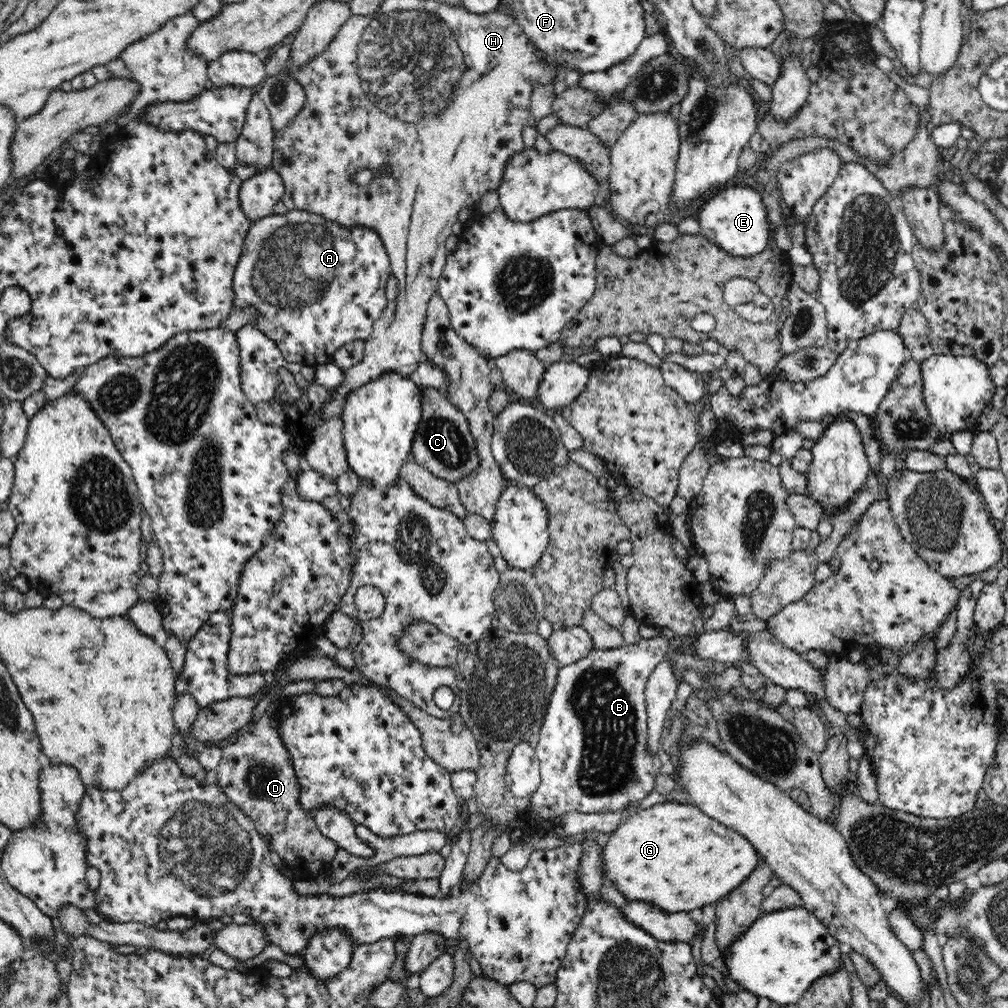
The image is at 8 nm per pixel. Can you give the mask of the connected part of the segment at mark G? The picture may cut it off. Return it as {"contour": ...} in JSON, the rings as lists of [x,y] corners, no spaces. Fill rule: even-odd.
{"contour":[[[661,802],[658,805],[648,808],[648,810],[640,810],[637,813],[629,814],[623,824],[618,826],[618,829],[605,837],[602,843],[602,873],[606,881],[610,882],[625,898],[626,902],[638,901],[650,903],[667,913],[690,912],[694,908],[703,908],[707,904],[713,906],[726,895],[731,894],[750,874],[752,870],[758,866],[760,862],[760,854],[752,847],[752,843],[744,838],[744,835],[736,833],[734,830],[723,826],[720,822],[709,818],[699,807],[694,804],[668,803]]]}

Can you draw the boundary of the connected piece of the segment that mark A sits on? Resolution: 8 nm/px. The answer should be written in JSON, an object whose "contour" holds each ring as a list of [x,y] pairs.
{"contour":[[[288,210],[252,222],[236,264],[234,307],[257,310],[254,328],[277,345],[285,362],[312,367],[332,363],[333,354],[348,342],[369,340],[374,323],[389,303],[386,288],[393,273],[380,235],[366,227],[348,229],[308,211]]]}

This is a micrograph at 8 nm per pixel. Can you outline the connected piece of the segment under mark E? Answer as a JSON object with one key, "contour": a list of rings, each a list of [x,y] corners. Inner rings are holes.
{"contour":[[[740,182],[732,187],[724,187],[722,192],[708,198],[697,219],[700,221],[700,234],[734,256],[755,256],[764,252],[770,242],[770,226],[763,197]]]}

